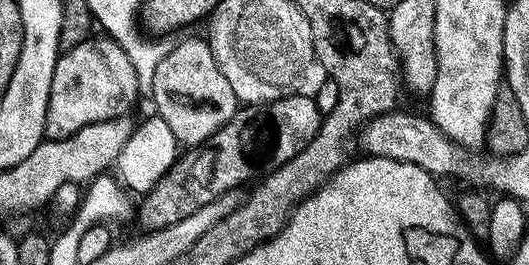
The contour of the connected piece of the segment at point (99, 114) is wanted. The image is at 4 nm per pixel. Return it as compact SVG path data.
M92 35L77 47L64 49L59 54L53 83L49 91L49 107L45 115L45 137L48 141L60 141L71 137L81 127L98 121L130 114L139 97L141 83L129 55L116 41L106 35Z

